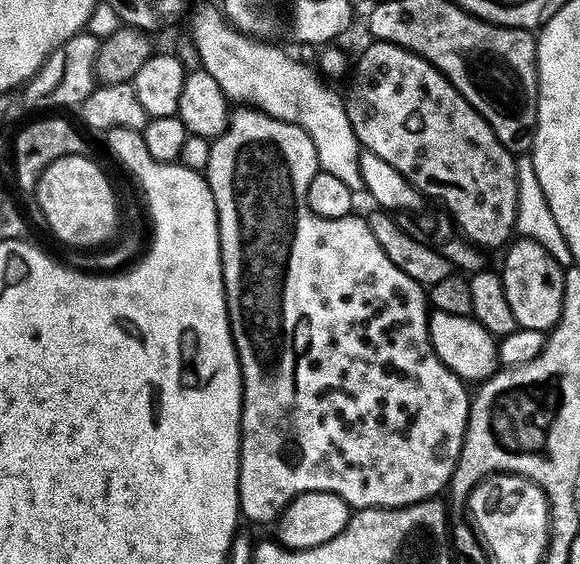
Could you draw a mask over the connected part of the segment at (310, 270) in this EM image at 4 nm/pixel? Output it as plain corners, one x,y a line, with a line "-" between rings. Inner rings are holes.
247,105
231,112
227,129
211,140
210,161
206,178
210,193
216,198
216,216
220,226
220,260
224,274
222,297
228,302
228,320
232,326
232,340
238,353
240,372
244,382
244,408
240,418
240,514
252,523
275,524
284,507
294,497
311,491
334,493
348,503
349,508
409,507
423,499
437,498
452,480
462,441
468,424
470,391
465,380
459,379
441,361
428,336
430,304
425,288
414,277
406,277
370,233
367,218
353,213
337,219
323,219
313,213
306,201
306,186
313,179
320,162
314,141
297,123
275,119
265,111
-
292,206
296,207
296,228
292,231

